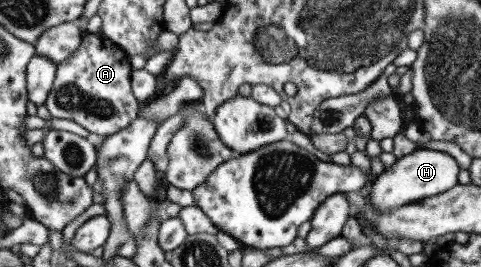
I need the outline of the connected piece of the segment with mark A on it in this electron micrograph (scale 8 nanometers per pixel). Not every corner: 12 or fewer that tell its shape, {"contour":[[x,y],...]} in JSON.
{"contour":[[100,33],[55,65],[50,117],[102,137],[140,109],[128,56]]}

